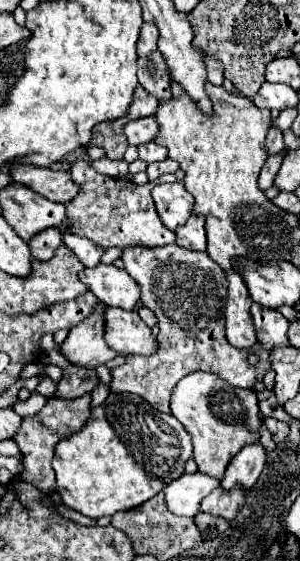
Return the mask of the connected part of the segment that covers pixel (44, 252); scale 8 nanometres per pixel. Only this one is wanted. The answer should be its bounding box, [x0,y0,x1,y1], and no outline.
[29,227,61,261]

